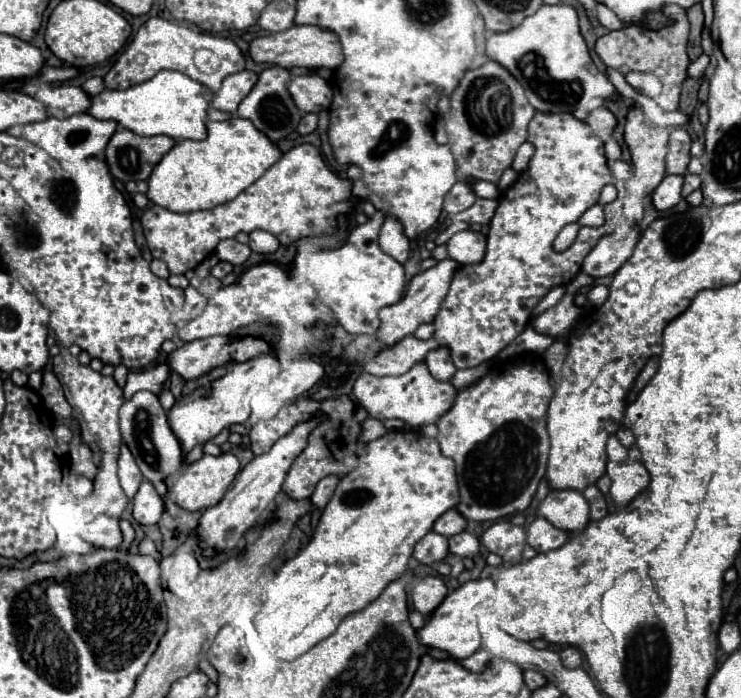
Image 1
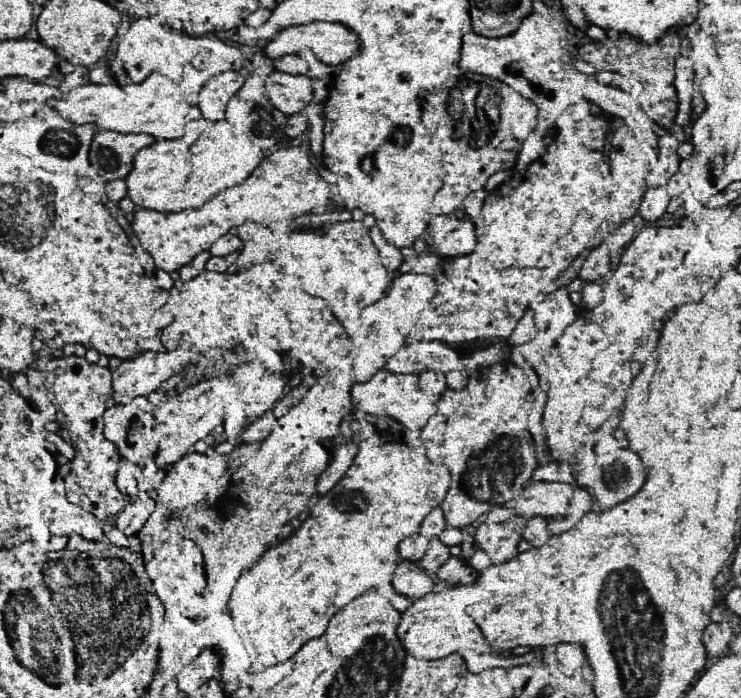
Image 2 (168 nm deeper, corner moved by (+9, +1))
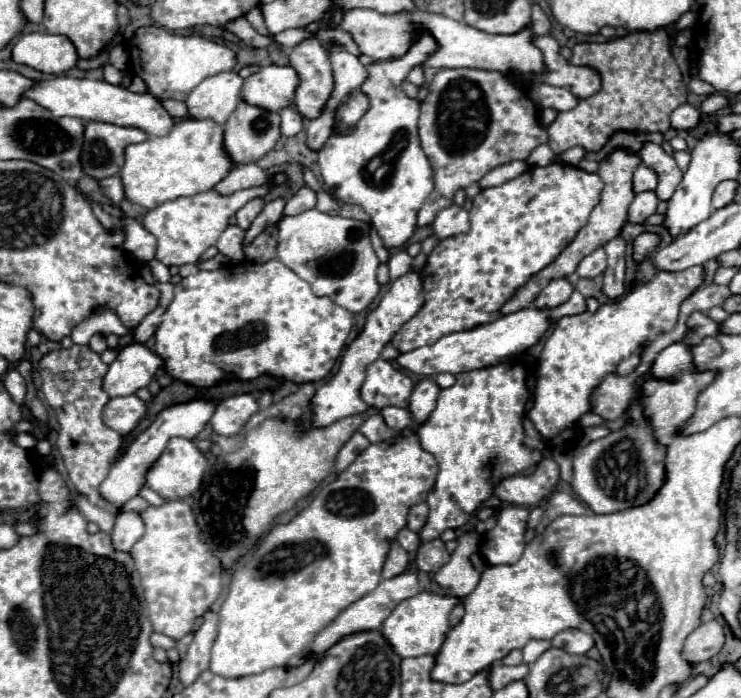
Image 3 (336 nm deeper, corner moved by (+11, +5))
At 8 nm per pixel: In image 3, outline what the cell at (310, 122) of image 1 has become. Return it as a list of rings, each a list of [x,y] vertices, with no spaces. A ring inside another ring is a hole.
[[[284,108],[280,112],[282,116],[282,124],[280,124],[280,130],[284,136],[294,136],[302,130],[302,116],[296,108]]]

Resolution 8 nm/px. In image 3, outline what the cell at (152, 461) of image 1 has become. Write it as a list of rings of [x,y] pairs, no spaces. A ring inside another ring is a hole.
[[[124,396],[124,398],[110,398],[104,406],[102,422],[120,432],[122,436],[128,436],[146,416],[146,404],[136,396]]]

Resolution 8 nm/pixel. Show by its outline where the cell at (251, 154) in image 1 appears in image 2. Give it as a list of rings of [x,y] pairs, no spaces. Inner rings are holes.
[[[188,120],[186,134],[178,140],[158,140],[144,148],[128,176],[130,198],[148,210],[180,212],[200,208],[218,192],[242,184],[262,162],[260,150],[246,138],[236,136],[228,120]]]

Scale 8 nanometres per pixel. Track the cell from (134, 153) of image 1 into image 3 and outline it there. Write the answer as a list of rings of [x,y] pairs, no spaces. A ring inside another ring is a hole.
[[[88,122],[84,132],[82,168],[88,176],[102,180],[114,176],[124,166],[124,150],[130,144],[148,140],[140,128],[122,128],[106,122]]]

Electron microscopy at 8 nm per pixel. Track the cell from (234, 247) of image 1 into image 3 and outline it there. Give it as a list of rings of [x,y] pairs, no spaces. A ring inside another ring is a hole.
[[[228,226],[222,236],[218,238],[216,248],[220,250],[220,254],[228,256],[234,262],[244,260],[244,252],[242,252],[242,238],[244,238],[244,230],[240,230],[238,226]]]

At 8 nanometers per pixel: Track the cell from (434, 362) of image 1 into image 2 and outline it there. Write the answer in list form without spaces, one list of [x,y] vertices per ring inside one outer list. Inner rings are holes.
[[[420,372],[420,388],[426,396],[438,396],[446,390],[446,376],[440,372]]]

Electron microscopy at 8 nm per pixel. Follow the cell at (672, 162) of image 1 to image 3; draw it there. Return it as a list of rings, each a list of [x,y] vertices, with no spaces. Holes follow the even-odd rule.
[[[640,164],[634,172],[634,192],[644,192],[644,190],[654,191],[658,184],[658,176],[654,170],[644,164]]]

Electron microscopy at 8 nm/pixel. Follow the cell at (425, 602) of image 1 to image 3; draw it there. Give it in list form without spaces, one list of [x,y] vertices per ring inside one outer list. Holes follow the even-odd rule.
[[[396,540],[390,546],[384,570],[382,570],[382,578],[394,578],[402,572],[406,572],[410,568],[410,554],[404,552],[404,548],[400,548],[400,544],[396,544]]]

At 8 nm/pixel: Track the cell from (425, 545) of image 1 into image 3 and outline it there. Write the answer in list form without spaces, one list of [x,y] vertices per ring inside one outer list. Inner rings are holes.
[[[408,528],[400,530],[396,540],[398,540],[400,546],[402,546],[406,552],[410,552],[410,554],[416,552],[418,546],[420,546],[420,536],[418,536],[418,532],[412,532],[412,530],[408,530]]]

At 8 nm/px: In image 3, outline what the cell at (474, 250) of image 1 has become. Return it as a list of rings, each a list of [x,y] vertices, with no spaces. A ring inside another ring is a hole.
[[[456,204],[444,208],[438,212],[438,216],[432,222],[434,228],[434,236],[438,240],[444,240],[448,236],[456,236],[456,234],[464,234],[470,230],[470,220],[468,220],[468,212]]]

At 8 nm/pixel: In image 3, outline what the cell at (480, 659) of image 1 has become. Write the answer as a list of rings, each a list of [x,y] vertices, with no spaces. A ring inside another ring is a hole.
[[[530,640],[526,646],[524,646],[524,664],[532,664],[542,652],[546,652],[550,648],[550,642],[548,640]]]

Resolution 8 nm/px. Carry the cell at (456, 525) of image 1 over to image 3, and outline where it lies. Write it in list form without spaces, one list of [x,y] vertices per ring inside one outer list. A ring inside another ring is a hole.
[[[422,502],[422,504],[416,504],[410,508],[410,514],[408,514],[408,528],[412,528],[414,532],[420,532],[424,528],[428,520],[428,506]]]

